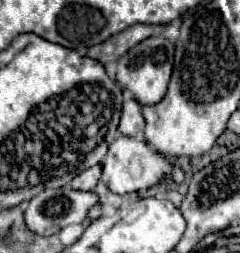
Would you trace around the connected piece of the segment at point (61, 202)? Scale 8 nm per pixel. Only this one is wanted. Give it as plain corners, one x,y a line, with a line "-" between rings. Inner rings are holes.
69,186
43,190
29,202
25,210
25,224
35,234
51,236
69,224
81,224
95,204
95,192
81,192

